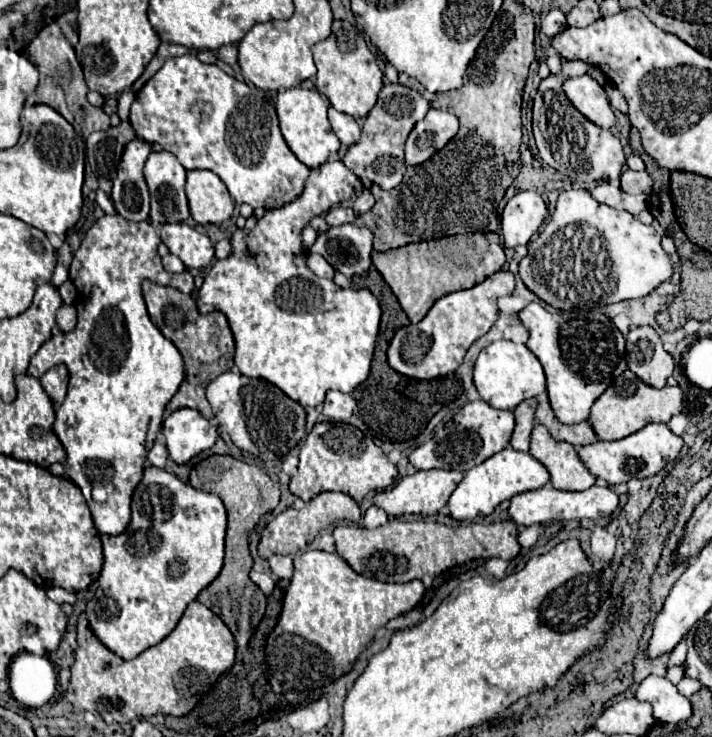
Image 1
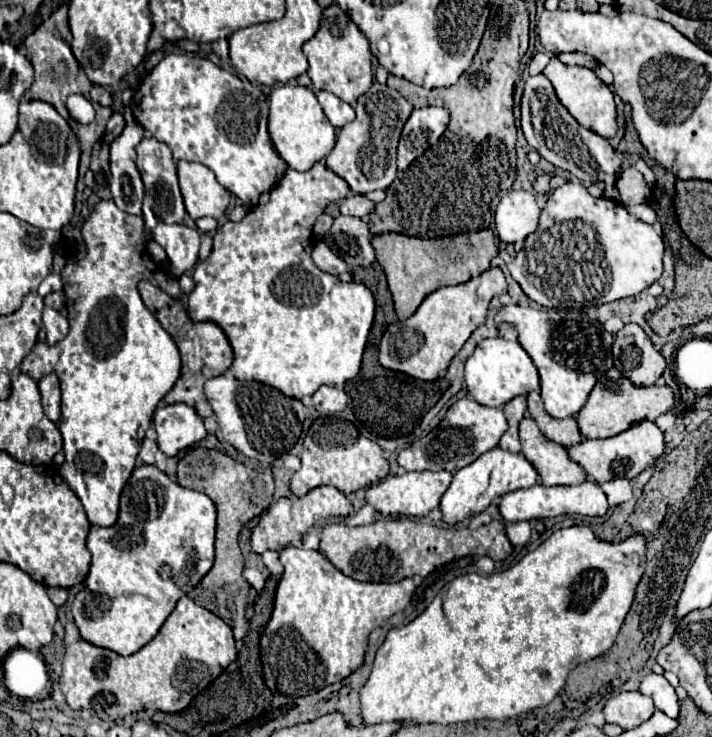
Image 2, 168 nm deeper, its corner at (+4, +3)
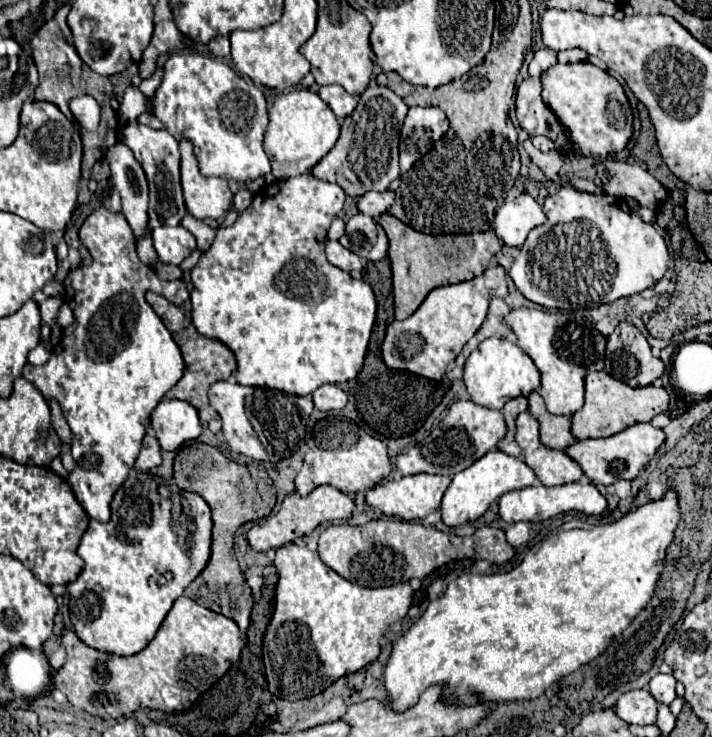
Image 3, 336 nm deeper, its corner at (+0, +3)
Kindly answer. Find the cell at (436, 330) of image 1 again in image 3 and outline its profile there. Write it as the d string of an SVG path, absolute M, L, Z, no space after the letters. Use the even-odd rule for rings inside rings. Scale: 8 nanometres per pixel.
M498 265L486 269L480 277L462 281L458 285L436 287L428 299L420 305L416 315L404 321L392 321L386 329L386 339L382 343L382 359L390 369L410 371L426 379L440 381L446 373L446 367L456 359L468 339L480 329L486 319L490 297L508 295L506 289L506 271Z

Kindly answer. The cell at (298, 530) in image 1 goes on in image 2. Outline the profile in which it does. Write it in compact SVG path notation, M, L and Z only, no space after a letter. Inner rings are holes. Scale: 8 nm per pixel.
M316 487L304 497L286 497L276 503L272 503L262 515L258 525L252 529L252 551L264 553L268 549L282 551L288 545L300 545L300 537L320 519L328 517L346 517L352 511L352 503L346 499L344 493L340 493L336 487Z

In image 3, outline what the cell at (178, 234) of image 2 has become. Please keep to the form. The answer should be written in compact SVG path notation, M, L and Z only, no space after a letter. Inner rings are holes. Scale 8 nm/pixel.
M182 225L178 227L156 227L152 231L154 247L164 263L180 265L192 251L196 251L196 239L194 235L184 229Z

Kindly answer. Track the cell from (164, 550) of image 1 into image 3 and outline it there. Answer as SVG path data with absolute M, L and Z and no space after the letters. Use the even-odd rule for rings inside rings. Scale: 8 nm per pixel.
M130 471L130 477L116 491L112 501L112 519L108 523L90 521L78 555L84 559L80 577L68 585L70 591L70 619L76 635L92 649L112 655L136 655L142 651L160 629L166 613L184 589L206 569L212 545L212 511L208 503L192 493L164 481L158 475L144 471Z

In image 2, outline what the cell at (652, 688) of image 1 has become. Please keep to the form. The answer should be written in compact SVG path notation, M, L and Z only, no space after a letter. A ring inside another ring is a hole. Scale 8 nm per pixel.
M650 673L640 683L640 693L654 699L656 709L664 711L668 717L678 719L678 697L674 687L666 681L664 675Z

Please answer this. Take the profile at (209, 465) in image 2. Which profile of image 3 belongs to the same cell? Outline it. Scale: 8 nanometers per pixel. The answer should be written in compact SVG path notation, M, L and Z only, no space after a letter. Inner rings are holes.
M190 443L182 447L174 459L174 483L180 489L194 491L204 497L204 501L212 509L214 519L214 531L212 531L212 545L210 561L206 569L190 583L190 587L184 591L184 597L194 599L198 605L221 613L230 619L234 619L242 633L246 633L250 625L250 609L252 609L252 591L246 585L243 572L240 571L238 561L234 554L234 533L240 525L246 521L258 519L254 511L254 499L256 499L256 485L248 473L248 467L238 465L224 457L216 447L210 447L206 443ZM248 593L248 595L246 595ZM229 595L236 595L236 603L230 601Z

